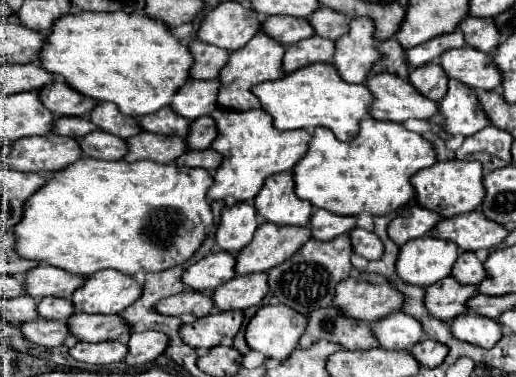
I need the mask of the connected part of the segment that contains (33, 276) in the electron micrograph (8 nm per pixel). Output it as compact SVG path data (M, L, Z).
M41 264L39 268L33 268L33 272L27 274L25 282L27 282L27 294L33 298L43 298L43 296L69 298L75 290L83 286L85 276Z

